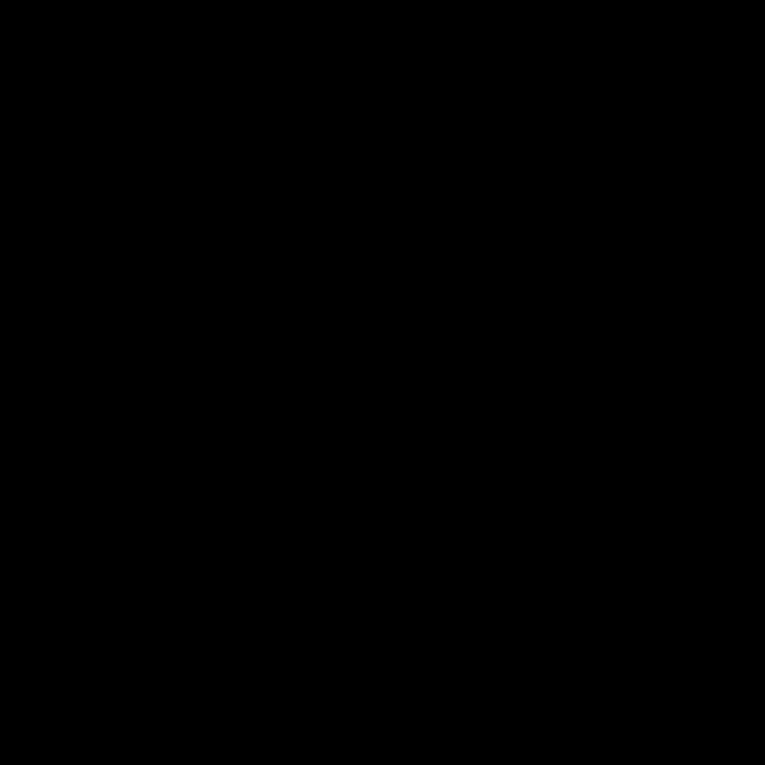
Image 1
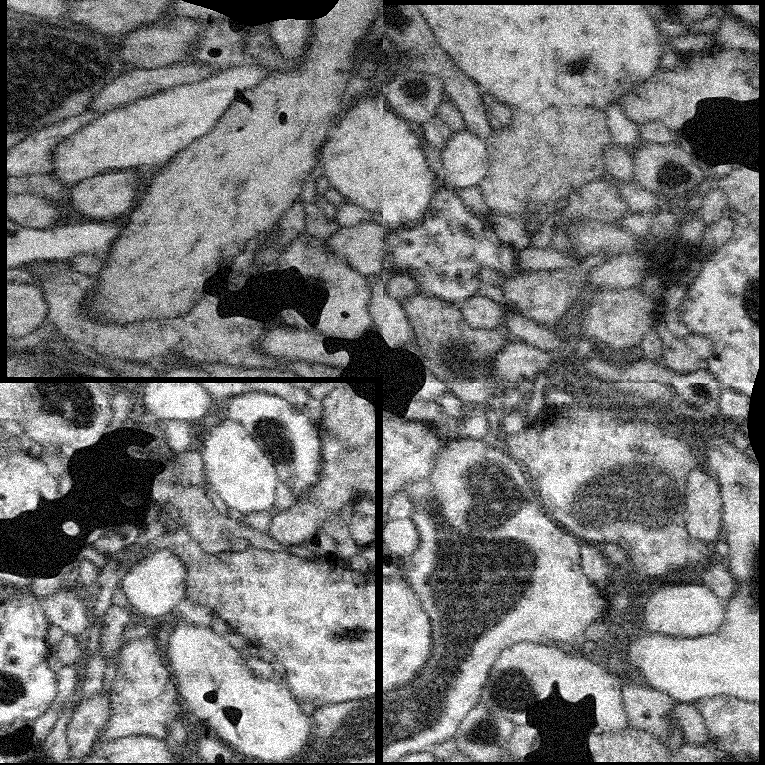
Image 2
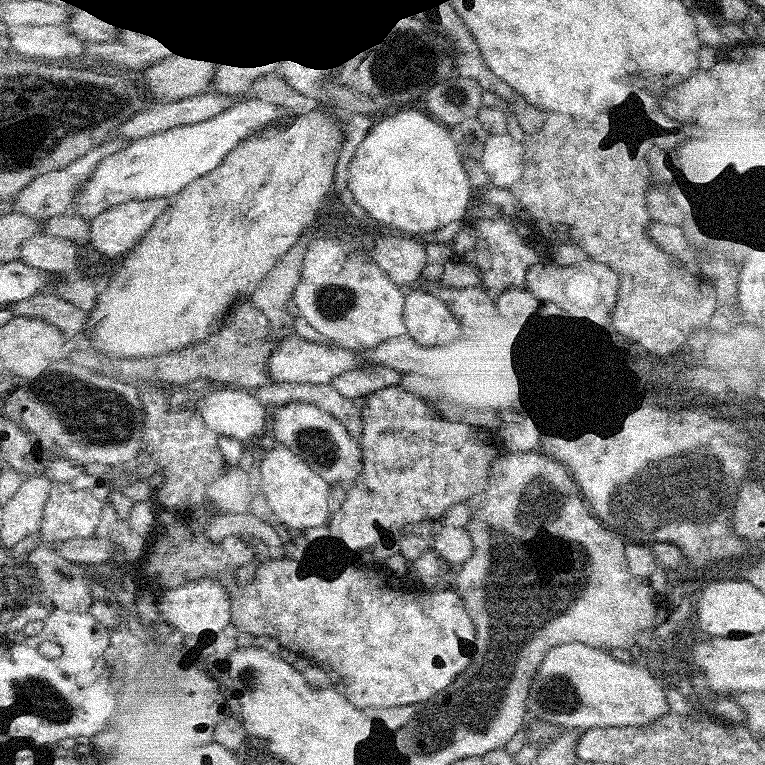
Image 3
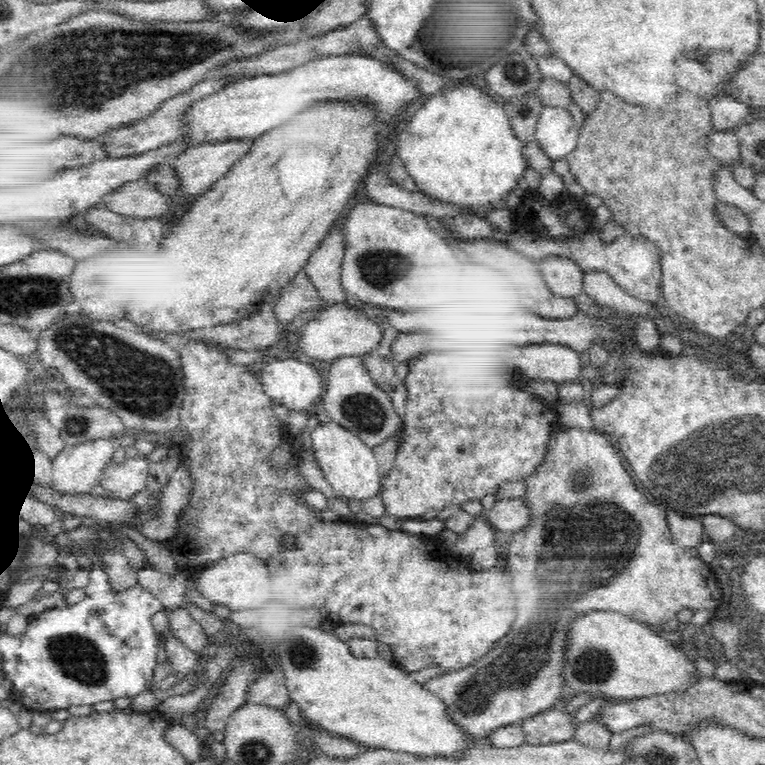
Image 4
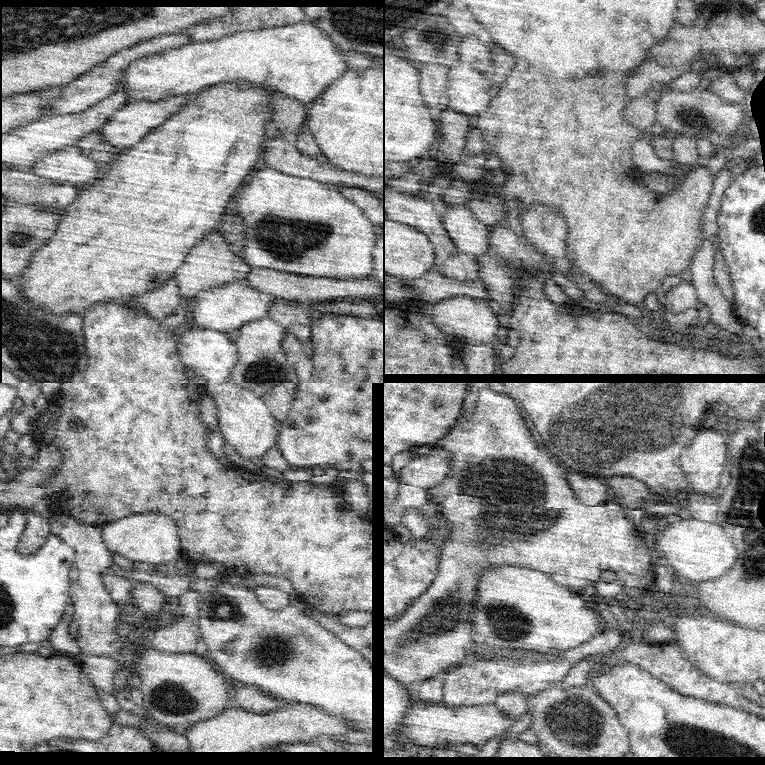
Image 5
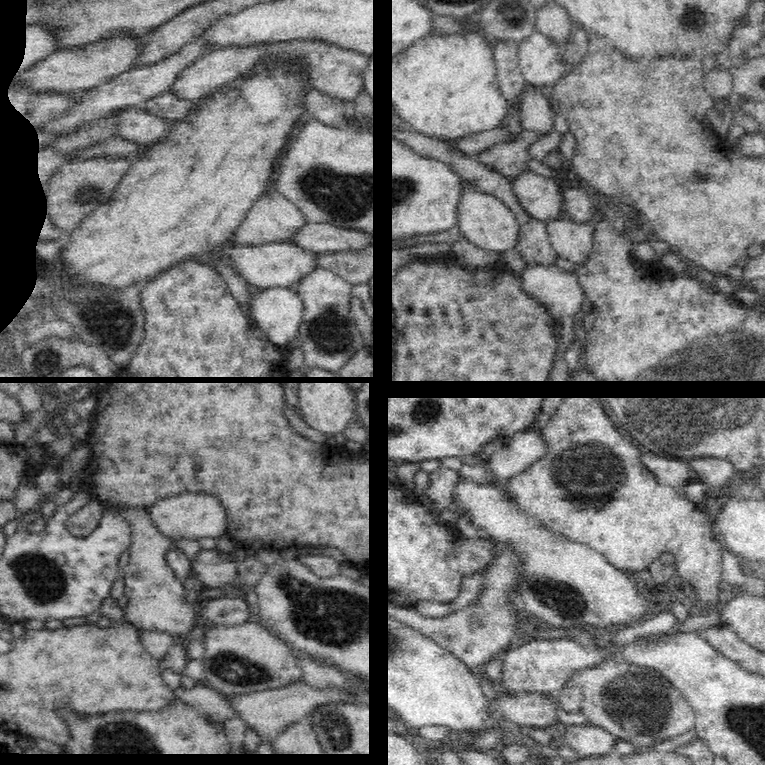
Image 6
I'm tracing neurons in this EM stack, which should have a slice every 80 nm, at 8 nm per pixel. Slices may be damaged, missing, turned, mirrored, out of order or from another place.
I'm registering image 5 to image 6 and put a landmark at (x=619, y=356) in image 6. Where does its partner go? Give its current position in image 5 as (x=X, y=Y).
(x=538, y=391)

